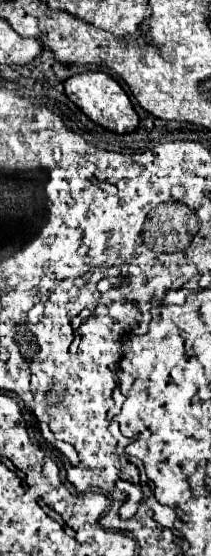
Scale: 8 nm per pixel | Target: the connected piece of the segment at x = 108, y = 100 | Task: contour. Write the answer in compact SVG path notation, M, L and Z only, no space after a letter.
M86 71L86 73L78 73L74 77L70 77L64 83L66 95L68 99L80 107L86 117L90 121L94 121L96 125L112 131L112 133L132 133L138 127L138 115L128 99L128 95L124 93L124 89L120 87L120 83L116 79L112 79L108 73L102 71Z

